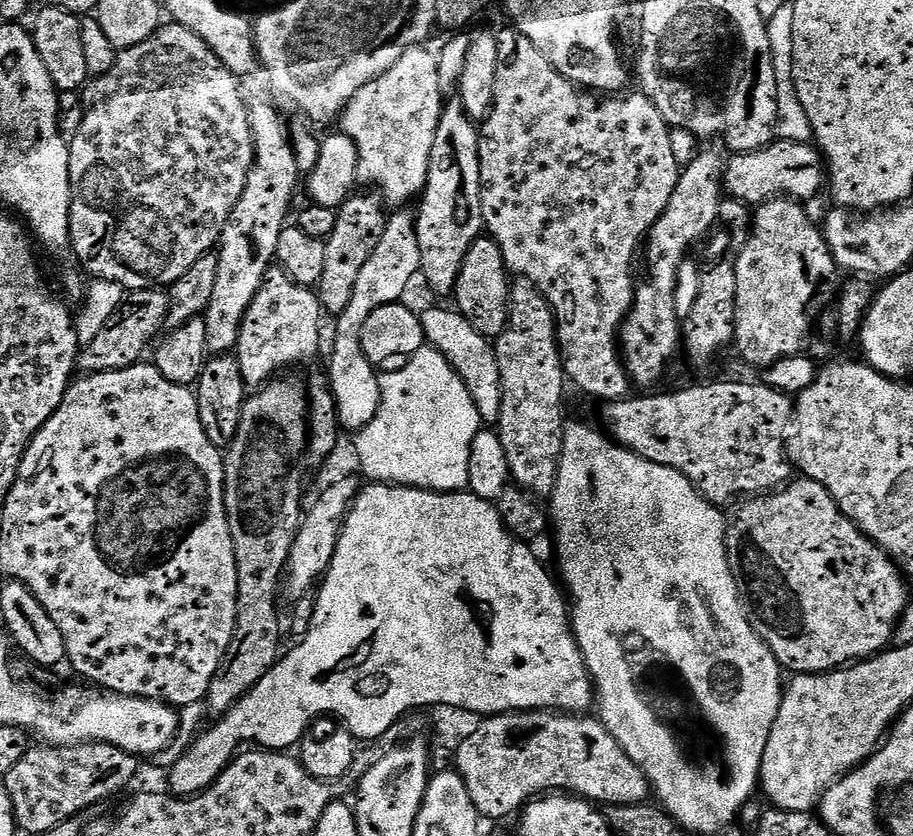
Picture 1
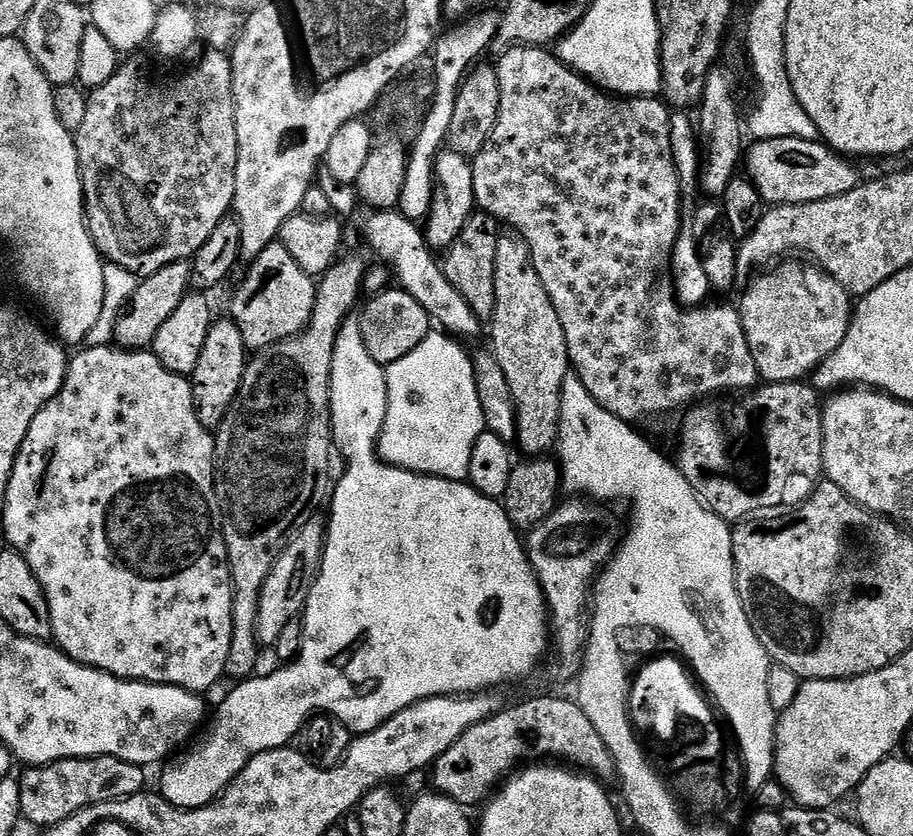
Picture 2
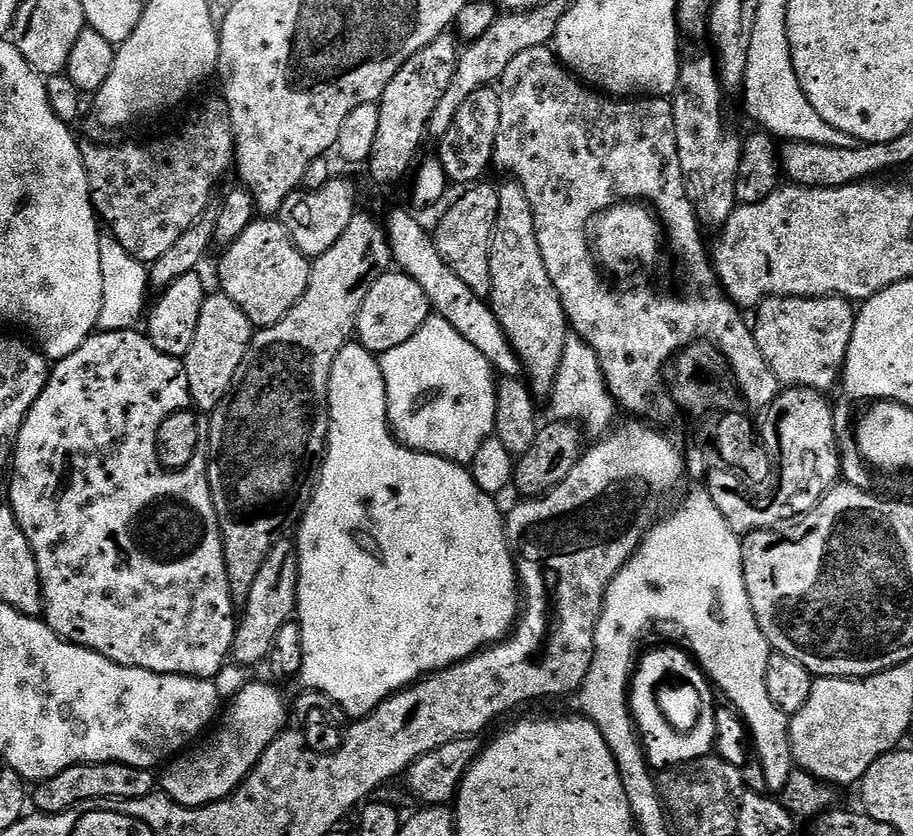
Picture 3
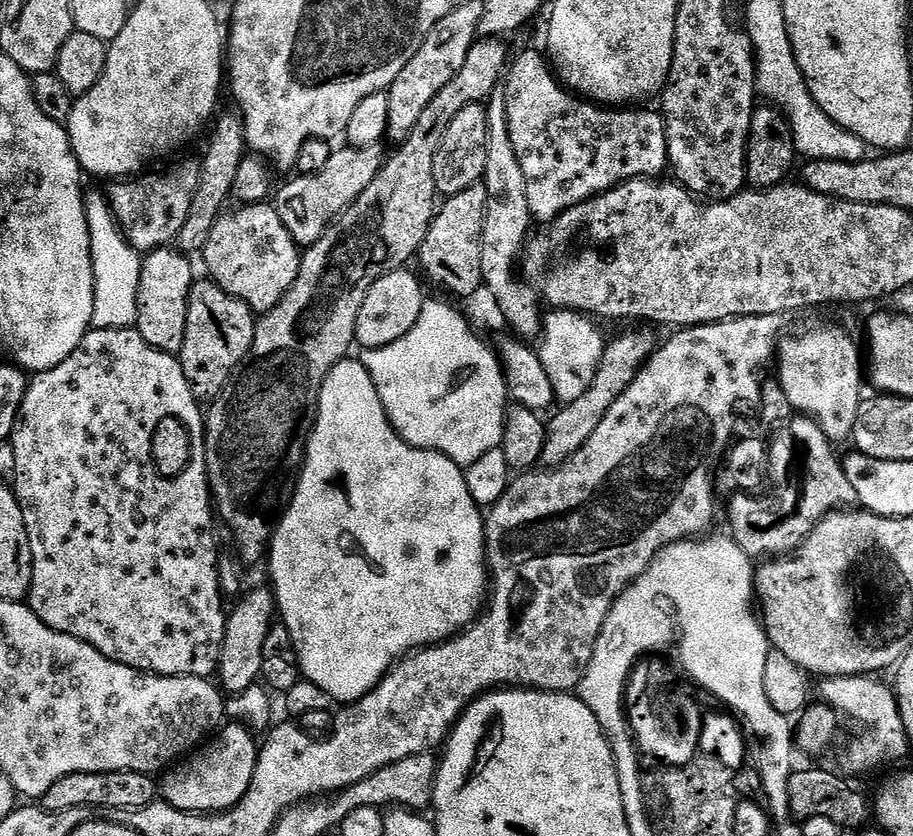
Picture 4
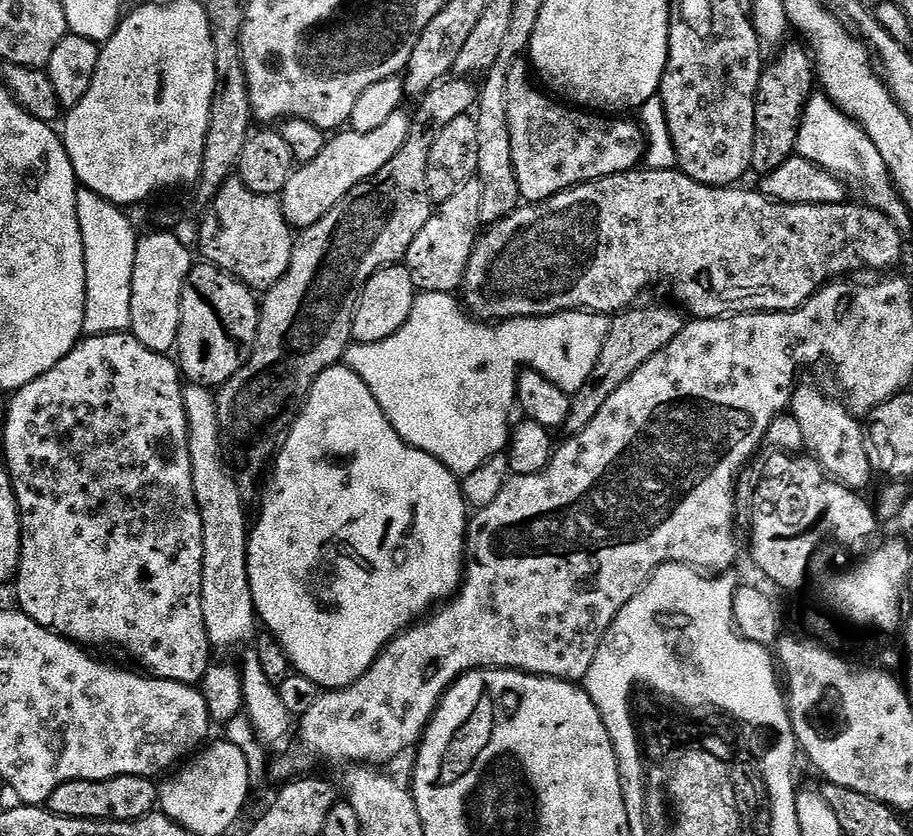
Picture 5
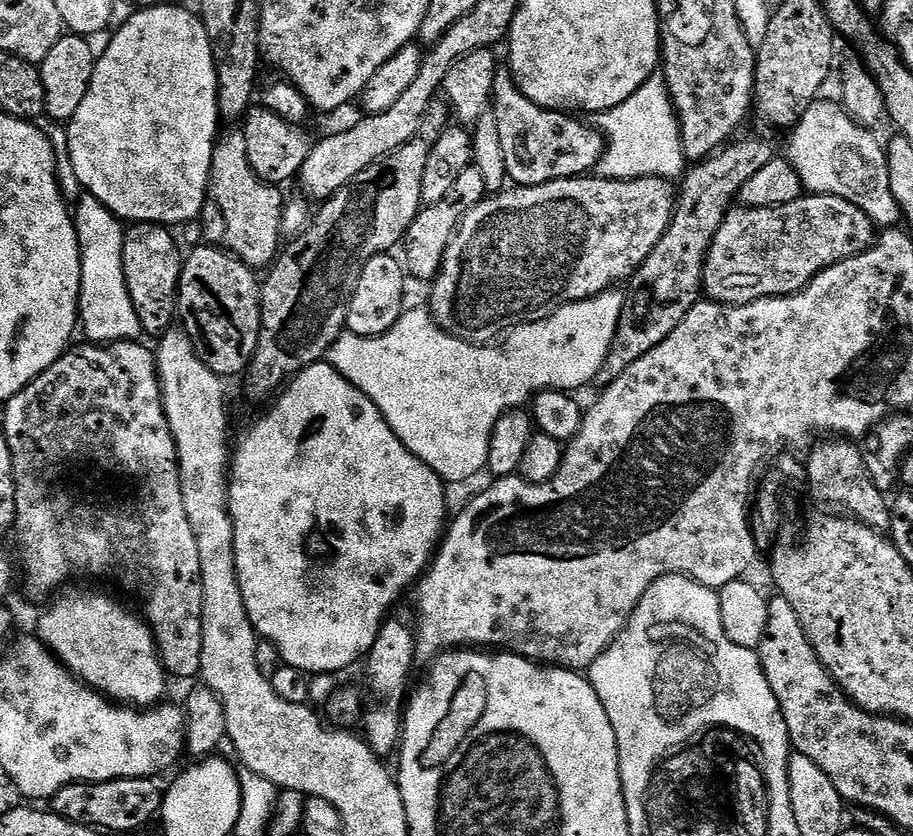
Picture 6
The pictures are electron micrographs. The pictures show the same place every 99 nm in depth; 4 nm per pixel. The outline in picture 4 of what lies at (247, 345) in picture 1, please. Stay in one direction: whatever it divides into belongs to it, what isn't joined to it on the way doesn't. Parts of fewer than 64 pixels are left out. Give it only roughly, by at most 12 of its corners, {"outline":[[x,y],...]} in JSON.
{"outline":[[271,203],[225,211],[202,259],[253,314],[278,306],[302,248]]}

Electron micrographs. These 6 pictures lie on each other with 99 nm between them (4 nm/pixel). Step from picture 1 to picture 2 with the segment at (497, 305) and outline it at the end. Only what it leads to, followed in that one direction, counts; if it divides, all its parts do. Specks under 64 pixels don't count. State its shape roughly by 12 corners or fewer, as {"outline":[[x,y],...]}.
{"outline":[[473,212],[442,256],[482,322],[494,314],[498,221]]}

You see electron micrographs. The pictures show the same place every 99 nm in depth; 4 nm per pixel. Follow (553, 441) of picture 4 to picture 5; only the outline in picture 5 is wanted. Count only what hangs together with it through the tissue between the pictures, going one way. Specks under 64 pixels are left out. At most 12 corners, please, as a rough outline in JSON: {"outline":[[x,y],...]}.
{"outline":[[648,304],[609,319],[565,433],[586,430],[610,394],[682,334],[679,307]]}

